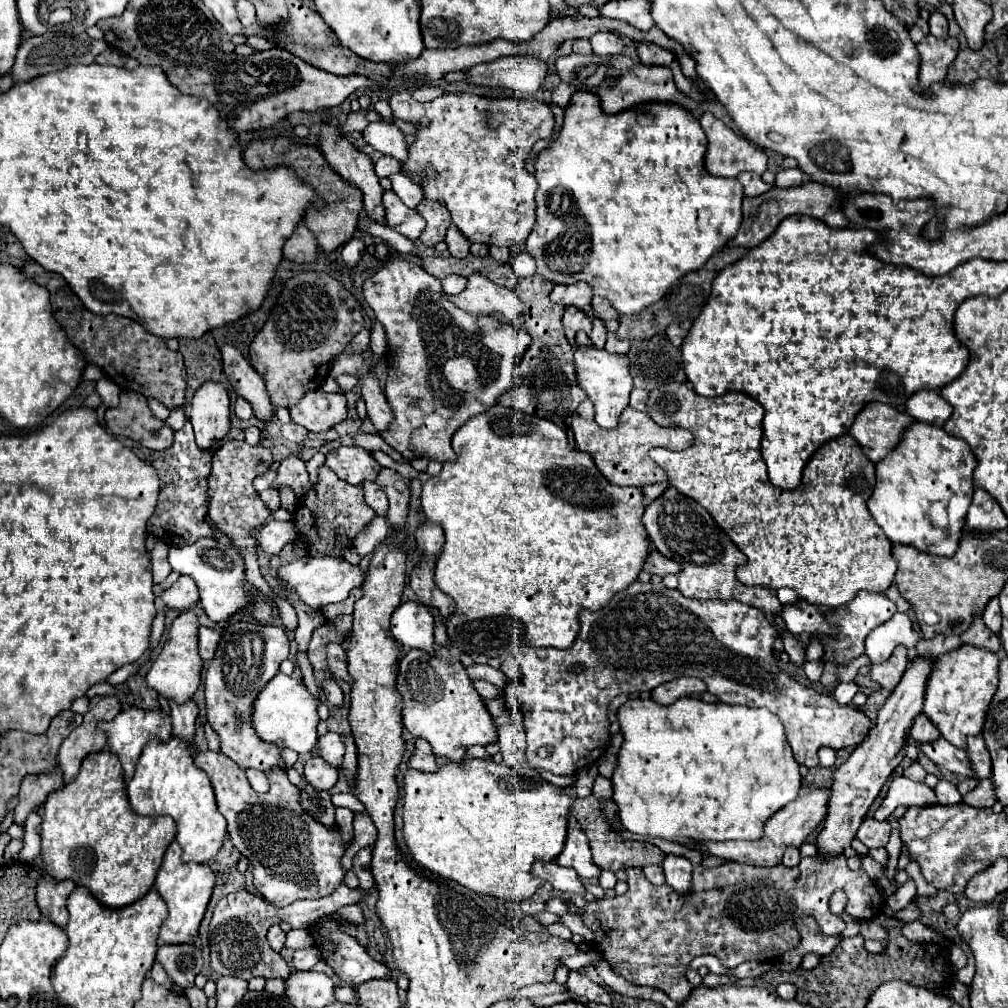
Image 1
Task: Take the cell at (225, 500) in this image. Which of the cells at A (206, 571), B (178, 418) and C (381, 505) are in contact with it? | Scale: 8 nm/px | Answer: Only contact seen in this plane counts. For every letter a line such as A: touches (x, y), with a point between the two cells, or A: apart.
A: touches (241, 559)
B: apart
C: apart

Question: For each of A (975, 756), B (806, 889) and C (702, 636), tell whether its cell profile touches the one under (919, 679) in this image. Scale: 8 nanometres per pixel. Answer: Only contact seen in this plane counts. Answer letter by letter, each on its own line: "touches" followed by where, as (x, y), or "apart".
A: apart
B: touches (828, 858)
C: touches (865, 737)

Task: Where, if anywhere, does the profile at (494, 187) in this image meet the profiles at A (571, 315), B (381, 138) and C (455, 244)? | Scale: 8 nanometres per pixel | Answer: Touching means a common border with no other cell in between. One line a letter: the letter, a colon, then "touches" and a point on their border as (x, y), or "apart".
A: apart
B: touches (407, 154)
C: touches (461, 233)

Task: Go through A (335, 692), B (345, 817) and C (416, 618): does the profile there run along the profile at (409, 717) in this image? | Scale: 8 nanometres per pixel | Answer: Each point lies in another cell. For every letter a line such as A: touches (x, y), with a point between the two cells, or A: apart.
A: apart
B: apart
C: touches (423, 649)

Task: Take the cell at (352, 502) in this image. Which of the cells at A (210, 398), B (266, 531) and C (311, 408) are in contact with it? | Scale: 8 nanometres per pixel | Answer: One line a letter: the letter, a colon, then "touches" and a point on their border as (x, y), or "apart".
A: apart
B: touches (295, 528)
C: apart

